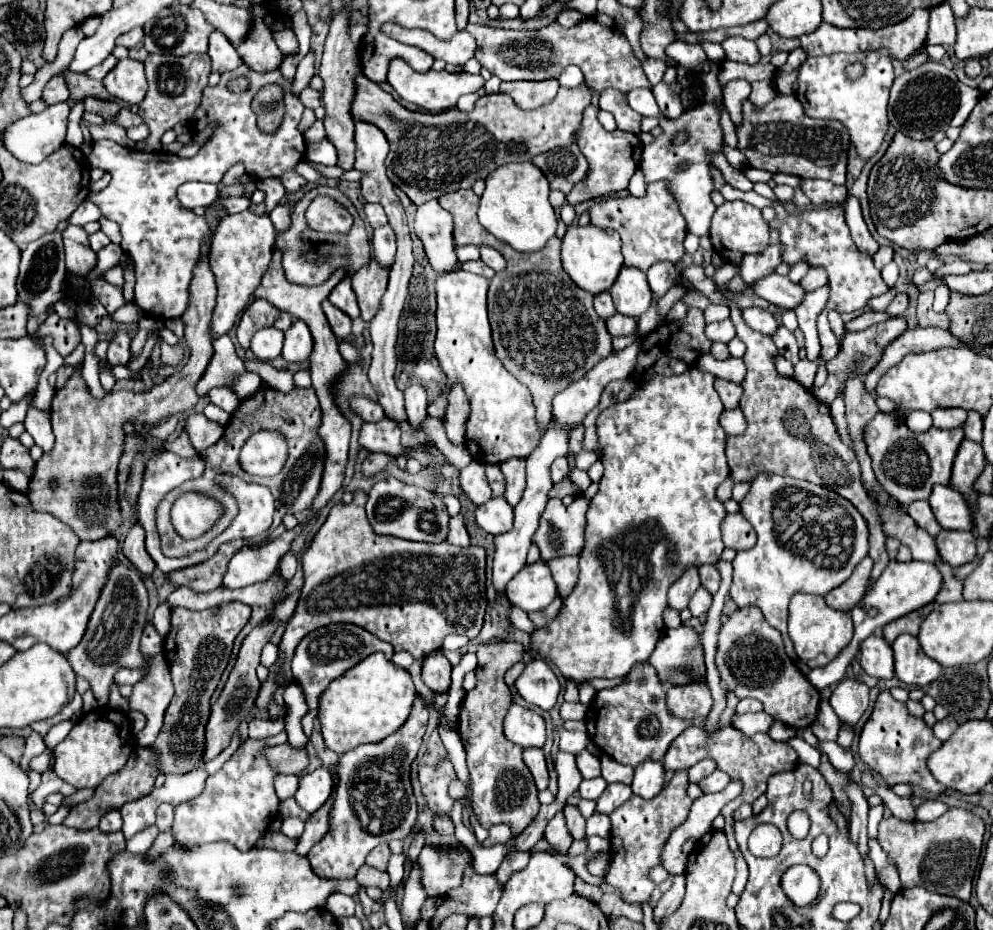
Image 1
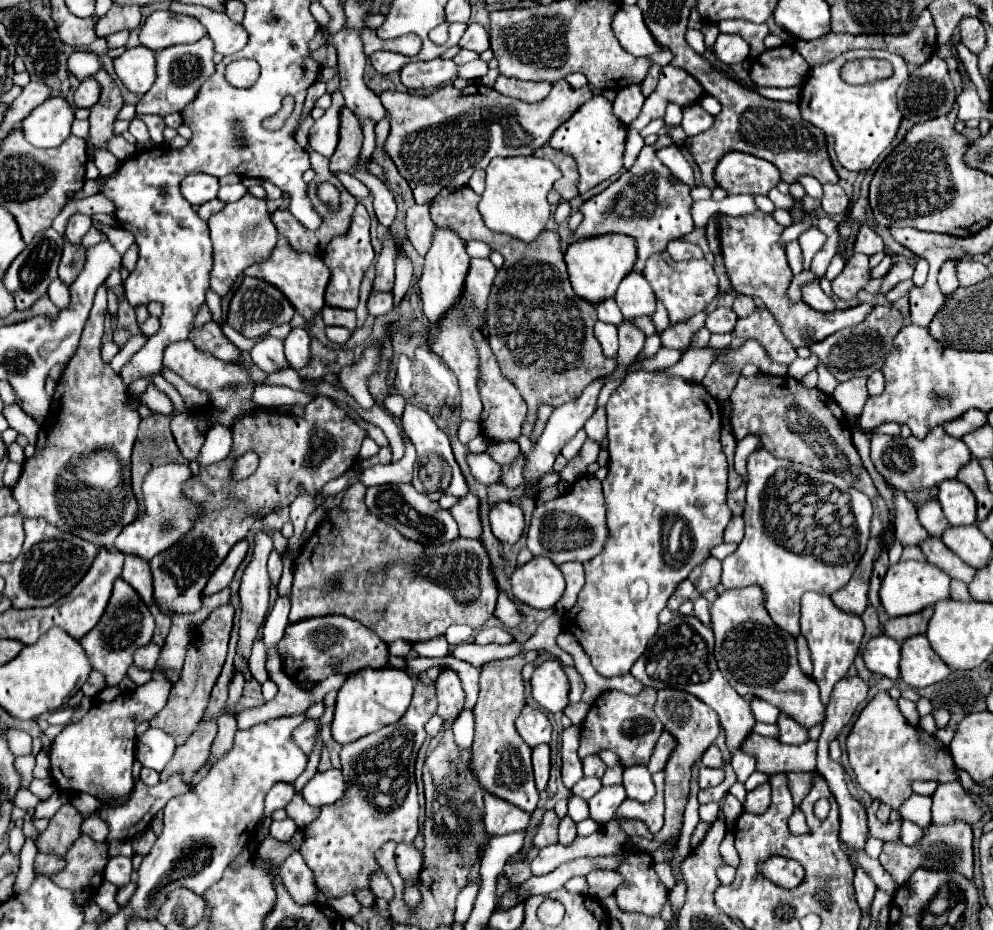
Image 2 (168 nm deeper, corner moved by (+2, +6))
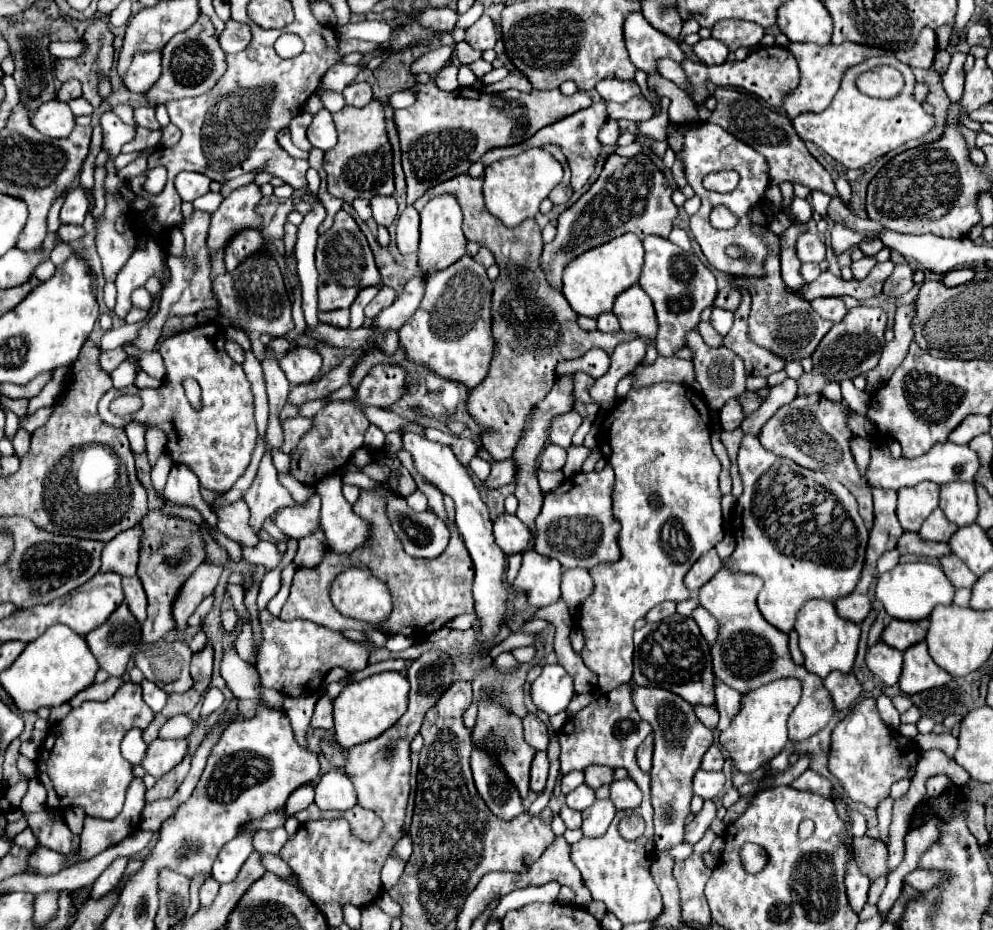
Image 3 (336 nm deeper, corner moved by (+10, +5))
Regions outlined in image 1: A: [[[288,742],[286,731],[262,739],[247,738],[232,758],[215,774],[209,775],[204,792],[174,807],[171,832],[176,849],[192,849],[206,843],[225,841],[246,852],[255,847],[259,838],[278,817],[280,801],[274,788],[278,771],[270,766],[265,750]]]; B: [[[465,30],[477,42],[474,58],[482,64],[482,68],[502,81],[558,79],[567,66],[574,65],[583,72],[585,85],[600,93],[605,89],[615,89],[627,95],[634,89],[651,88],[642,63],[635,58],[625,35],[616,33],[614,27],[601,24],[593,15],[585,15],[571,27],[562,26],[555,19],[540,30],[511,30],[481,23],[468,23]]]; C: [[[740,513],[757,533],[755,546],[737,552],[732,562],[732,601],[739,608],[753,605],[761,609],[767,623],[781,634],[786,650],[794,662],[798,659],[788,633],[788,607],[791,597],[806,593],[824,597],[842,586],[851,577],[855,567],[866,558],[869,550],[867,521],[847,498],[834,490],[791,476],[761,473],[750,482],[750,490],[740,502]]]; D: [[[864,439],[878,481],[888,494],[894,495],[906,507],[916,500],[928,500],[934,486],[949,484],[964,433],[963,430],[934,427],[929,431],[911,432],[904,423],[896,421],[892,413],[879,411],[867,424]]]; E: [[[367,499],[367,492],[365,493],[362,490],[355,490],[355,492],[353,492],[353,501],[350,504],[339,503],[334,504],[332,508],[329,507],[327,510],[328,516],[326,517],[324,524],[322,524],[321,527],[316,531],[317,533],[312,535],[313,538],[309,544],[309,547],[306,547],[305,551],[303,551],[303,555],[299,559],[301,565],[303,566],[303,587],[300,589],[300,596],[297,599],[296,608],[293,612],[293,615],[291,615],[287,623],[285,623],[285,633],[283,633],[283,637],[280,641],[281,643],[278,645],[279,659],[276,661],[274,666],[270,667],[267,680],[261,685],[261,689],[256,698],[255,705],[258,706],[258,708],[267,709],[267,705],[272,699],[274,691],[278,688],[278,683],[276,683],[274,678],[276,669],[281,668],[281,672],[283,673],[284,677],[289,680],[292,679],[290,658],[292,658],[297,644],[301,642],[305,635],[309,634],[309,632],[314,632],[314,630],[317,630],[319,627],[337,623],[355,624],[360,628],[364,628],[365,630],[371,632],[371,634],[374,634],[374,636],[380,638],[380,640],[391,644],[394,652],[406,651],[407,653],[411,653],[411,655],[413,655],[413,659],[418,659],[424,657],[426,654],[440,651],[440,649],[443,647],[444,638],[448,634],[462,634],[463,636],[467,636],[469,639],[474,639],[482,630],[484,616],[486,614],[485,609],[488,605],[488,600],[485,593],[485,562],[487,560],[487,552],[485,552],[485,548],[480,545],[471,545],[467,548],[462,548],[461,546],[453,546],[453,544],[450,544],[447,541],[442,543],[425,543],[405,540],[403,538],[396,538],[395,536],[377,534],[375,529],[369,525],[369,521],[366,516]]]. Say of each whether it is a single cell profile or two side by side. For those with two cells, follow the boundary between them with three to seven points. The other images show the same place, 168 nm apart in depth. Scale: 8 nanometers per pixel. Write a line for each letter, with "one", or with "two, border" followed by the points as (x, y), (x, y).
A: one
B: one
C: one
D: one
E: one

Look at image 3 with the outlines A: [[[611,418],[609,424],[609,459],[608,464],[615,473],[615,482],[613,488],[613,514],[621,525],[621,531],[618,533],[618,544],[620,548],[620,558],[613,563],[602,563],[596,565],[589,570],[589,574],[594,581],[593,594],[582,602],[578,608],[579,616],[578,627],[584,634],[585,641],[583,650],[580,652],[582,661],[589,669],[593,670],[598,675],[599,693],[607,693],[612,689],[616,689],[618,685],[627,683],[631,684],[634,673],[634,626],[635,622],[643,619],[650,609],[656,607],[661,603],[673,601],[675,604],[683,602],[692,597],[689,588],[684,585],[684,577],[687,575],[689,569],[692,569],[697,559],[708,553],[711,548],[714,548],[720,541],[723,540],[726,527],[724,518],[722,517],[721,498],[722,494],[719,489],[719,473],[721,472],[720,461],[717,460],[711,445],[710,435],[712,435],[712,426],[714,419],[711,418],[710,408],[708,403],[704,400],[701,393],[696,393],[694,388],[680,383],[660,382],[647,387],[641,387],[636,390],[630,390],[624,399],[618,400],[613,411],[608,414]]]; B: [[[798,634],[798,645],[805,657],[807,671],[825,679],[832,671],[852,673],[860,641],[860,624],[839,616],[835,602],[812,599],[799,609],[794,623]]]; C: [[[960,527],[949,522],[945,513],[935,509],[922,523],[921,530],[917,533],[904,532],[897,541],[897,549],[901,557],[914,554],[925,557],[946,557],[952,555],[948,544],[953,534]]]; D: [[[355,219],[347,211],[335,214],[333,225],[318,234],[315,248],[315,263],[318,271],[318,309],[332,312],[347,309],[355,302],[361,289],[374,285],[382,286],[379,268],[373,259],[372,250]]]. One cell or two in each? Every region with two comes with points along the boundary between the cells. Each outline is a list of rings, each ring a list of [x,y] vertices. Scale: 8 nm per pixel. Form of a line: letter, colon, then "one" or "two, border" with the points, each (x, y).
A: one
B: one
C: two, border (918, 532), (925, 539), (947, 543)
D: one

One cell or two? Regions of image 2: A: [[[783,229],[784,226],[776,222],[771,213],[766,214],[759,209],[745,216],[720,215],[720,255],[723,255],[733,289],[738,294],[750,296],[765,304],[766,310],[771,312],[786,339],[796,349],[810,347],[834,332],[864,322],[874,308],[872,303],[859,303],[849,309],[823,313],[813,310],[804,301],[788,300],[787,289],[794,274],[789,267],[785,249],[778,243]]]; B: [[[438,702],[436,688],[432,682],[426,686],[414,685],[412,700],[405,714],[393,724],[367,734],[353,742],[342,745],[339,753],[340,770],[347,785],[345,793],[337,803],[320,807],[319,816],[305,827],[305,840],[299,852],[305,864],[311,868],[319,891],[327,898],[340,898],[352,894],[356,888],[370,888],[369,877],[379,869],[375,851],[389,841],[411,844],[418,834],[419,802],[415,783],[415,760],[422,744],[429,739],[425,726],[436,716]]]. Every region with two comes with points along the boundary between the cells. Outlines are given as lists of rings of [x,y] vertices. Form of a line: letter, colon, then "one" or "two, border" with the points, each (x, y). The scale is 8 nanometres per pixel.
A: one
B: one

